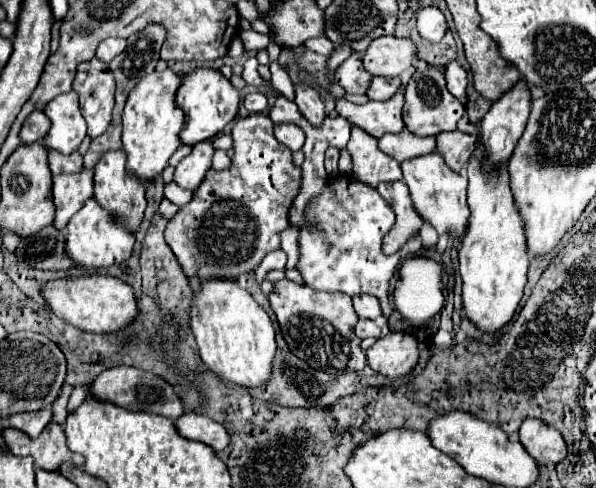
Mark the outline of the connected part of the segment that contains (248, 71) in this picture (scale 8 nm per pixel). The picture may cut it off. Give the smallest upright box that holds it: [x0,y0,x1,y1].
[243,56,271,86]

